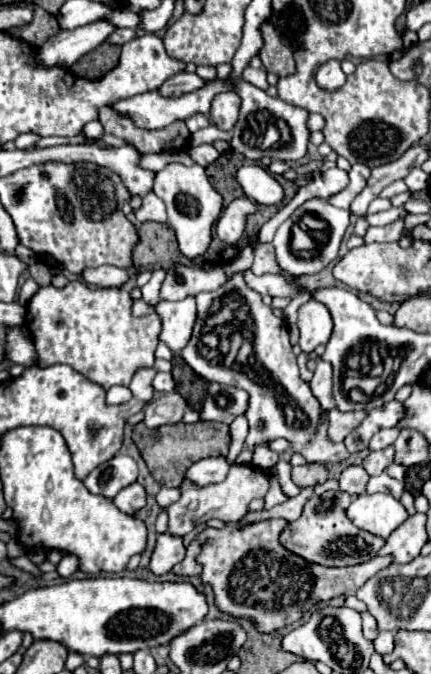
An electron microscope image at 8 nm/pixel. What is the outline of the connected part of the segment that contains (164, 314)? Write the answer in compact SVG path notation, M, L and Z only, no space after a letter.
M187 296L185 300L177 302L159 302L155 306L155 312L161 316L163 330L159 340L165 342L173 352L181 352L185 344L189 342L193 324L197 320L197 304L193 296Z

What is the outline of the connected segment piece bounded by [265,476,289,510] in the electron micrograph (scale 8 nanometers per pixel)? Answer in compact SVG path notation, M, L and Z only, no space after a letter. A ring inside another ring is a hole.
M273 476L273 478L271 478L271 488L269 488L267 496L265 496L265 510L273 508L273 506L277 506L277 504L281 504L281 502L285 502L285 500L289 500L289 498L281 492L279 482L277 482L277 478Z

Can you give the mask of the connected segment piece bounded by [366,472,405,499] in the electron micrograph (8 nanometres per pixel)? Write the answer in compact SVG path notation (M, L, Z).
M386 472L372 476L372 482L366 485L366 492L372 494L374 492L389 492L393 497L400 499L405 486L403 483L392 479Z

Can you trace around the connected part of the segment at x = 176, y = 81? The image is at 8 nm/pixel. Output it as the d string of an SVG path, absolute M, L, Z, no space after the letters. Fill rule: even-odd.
M179 72L177 76L171 76L169 80L165 80L165 84L161 84L159 94L161 96L183 96L187 92L197 92L201 86L209 84L209 80L197 76L197 74L189 74L189 72Z

